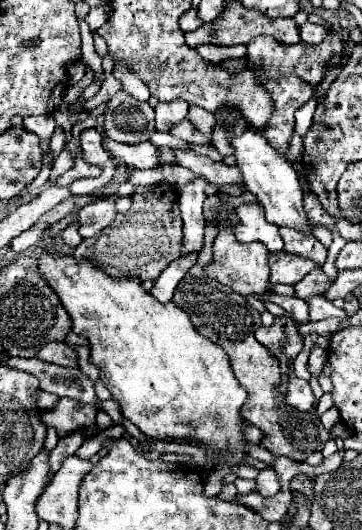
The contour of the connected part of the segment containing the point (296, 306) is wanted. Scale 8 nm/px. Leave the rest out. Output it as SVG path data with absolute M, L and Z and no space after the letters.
M267 292L265 296L259 296L259 300L271 300L271 302L275 302L275 304L289 312L298 323L306 323L309 321L308 305L300 298L273 294L273 292L269 294Z

